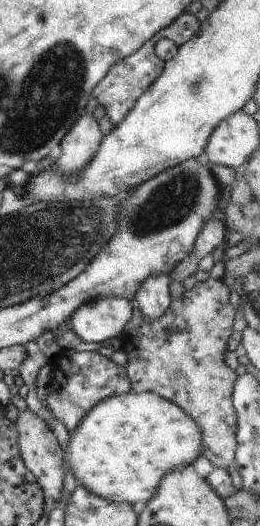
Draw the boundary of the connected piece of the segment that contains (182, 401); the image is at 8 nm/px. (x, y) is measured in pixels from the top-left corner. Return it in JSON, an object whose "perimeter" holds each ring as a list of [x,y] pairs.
{"perimeter":[[[212,278],[197,282],[191,290],[184,290],[182,298],[171,300],[168,310],[156,320],[143,320],[142,325],[131,330],[130,342],[125,365],[126,376],[130,379],[132,391],[154,393],[173,402],[198,423],[202,432],[202,452],[214,468],[237,469],[234,464],[237,445],[237,416],[232,402],[234,383],[237,379],[235,370],[224,361],[228,338],[232,336],[232,325],[236,309],[230,303],[229,288],[224,282]]]}

